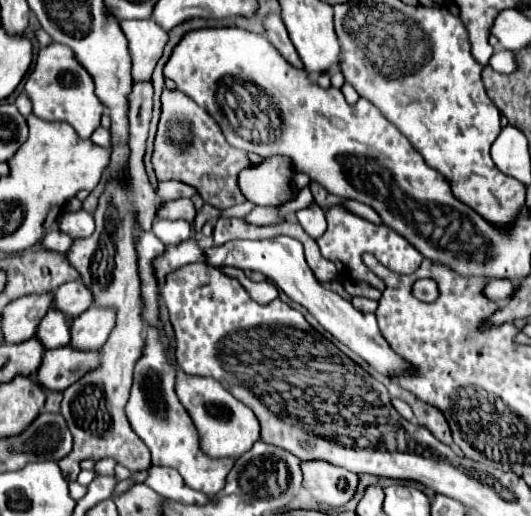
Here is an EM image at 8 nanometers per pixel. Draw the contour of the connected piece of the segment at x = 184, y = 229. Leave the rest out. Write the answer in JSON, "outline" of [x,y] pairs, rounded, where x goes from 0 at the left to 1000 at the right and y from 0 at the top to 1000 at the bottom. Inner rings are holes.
{"outline":[[[294,426],[286,450],[313,473],[328,477],[358,461],[358,430],[350,426]]]}

